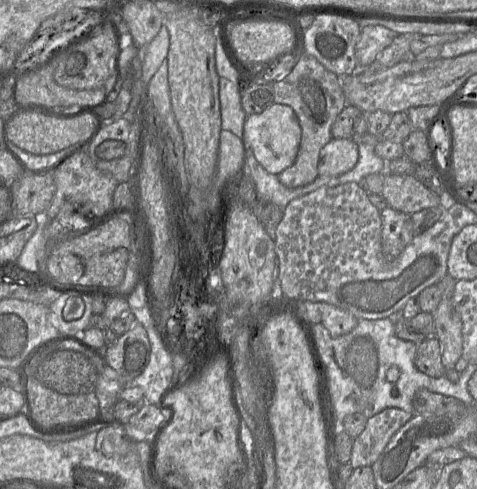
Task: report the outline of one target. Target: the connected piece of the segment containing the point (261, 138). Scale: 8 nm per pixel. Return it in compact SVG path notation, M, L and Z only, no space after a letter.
M273 103L261 113L247 116L244 123L244 137L248 148L260 165L267 172L278 175L296 160L301 141L301 127L290 106Z

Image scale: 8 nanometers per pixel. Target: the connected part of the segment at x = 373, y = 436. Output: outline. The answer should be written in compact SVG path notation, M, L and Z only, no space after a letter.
M386 408L368 418L364 430L353 441L349 464L354 469L371 467L391 437L414 415L399 408Z

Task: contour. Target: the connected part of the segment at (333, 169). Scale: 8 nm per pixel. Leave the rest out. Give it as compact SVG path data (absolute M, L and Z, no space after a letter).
M332 138L320 151L318 172L338 176L350 171L359 158L358 144L348 138Z

